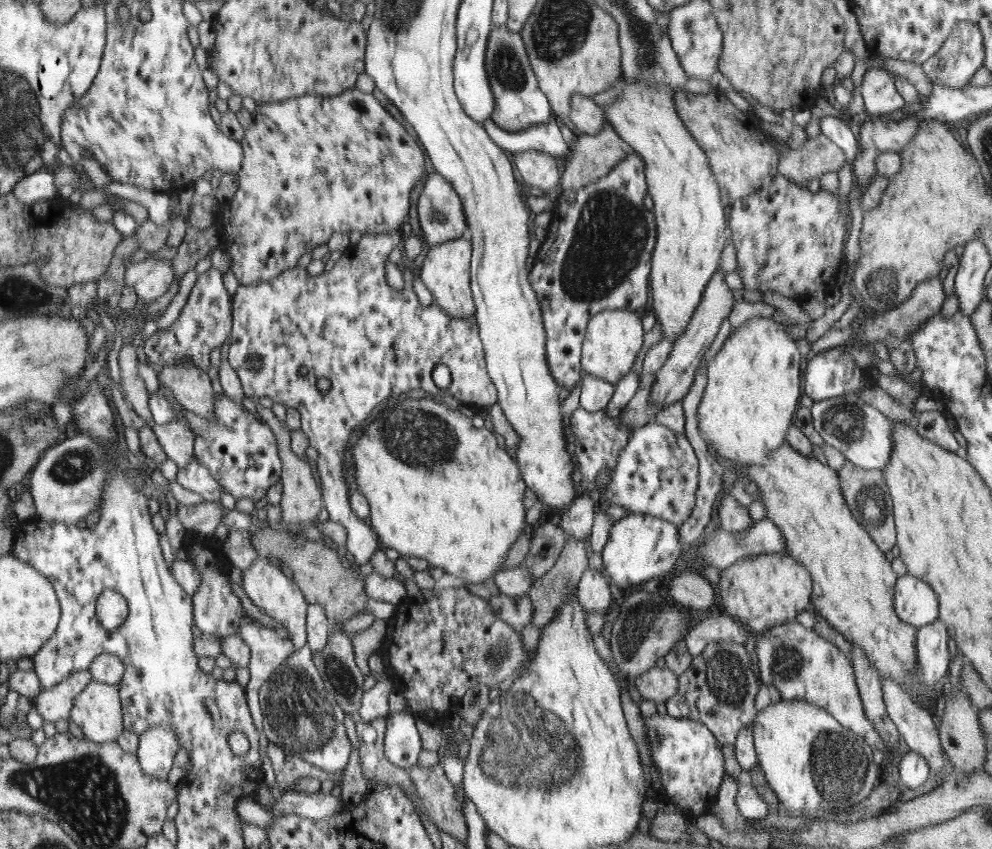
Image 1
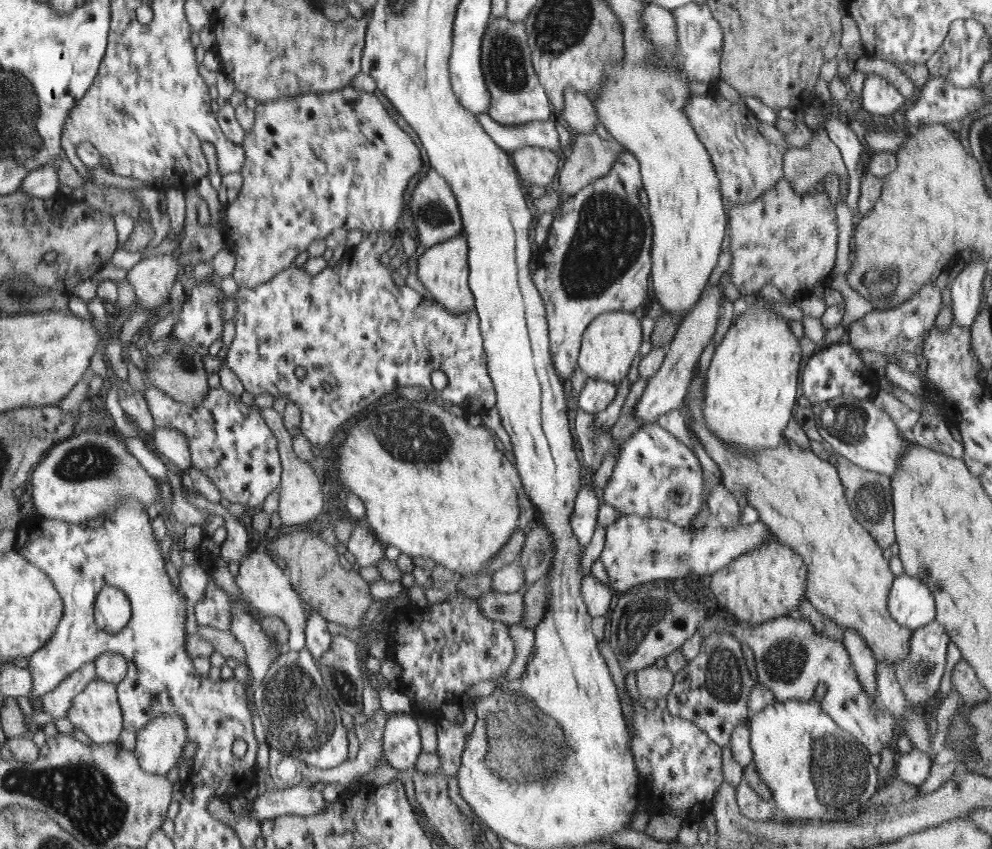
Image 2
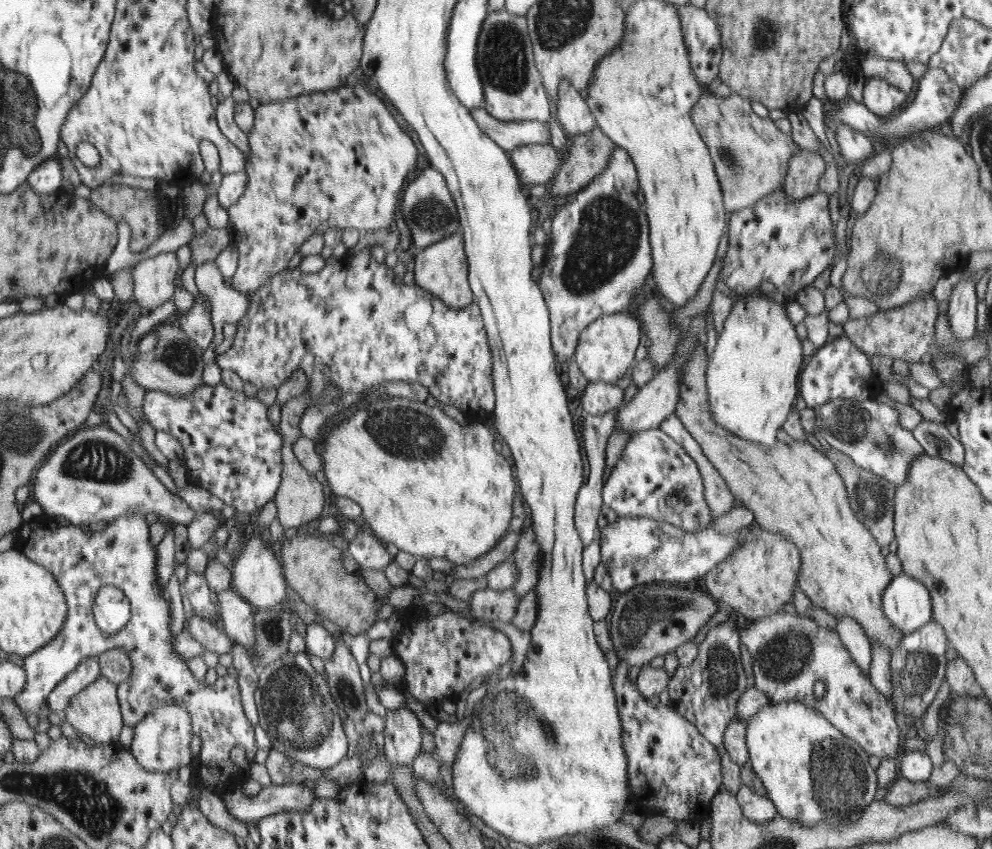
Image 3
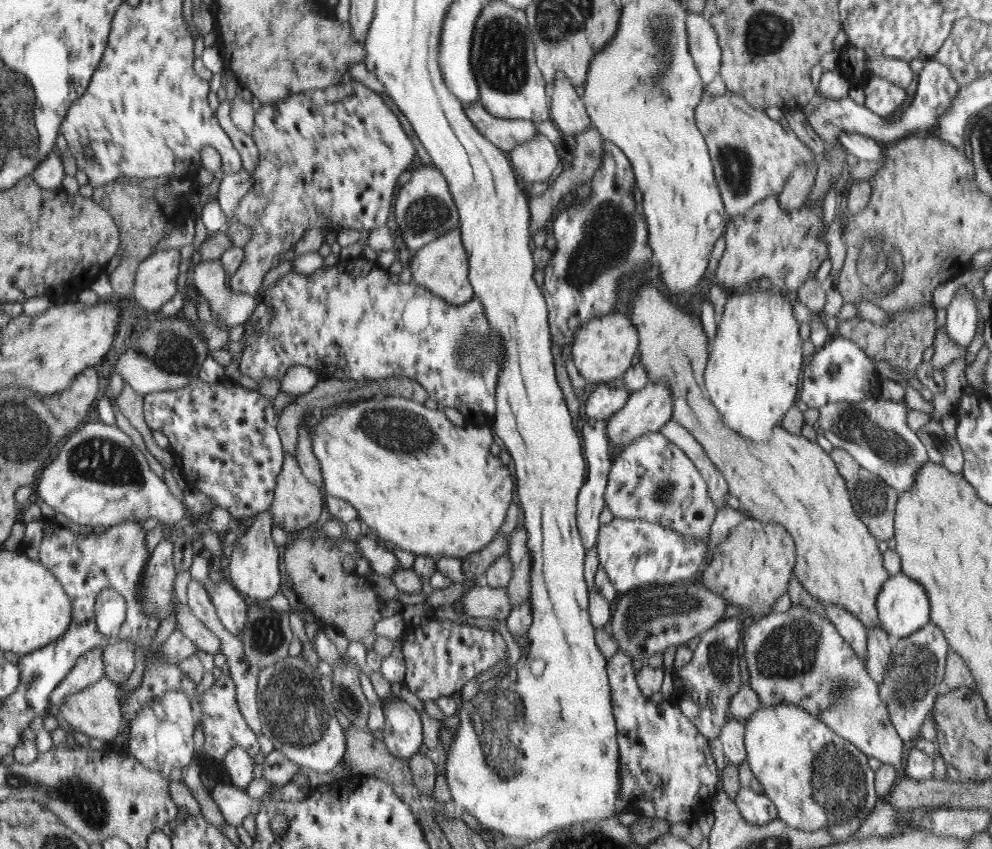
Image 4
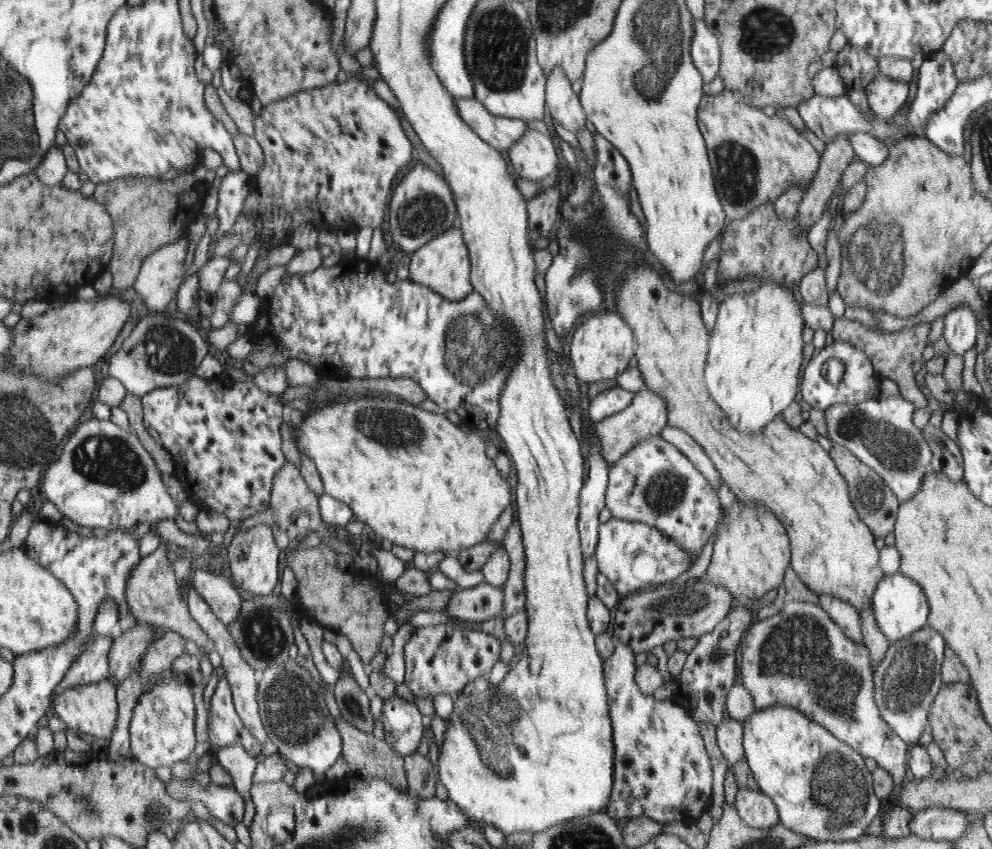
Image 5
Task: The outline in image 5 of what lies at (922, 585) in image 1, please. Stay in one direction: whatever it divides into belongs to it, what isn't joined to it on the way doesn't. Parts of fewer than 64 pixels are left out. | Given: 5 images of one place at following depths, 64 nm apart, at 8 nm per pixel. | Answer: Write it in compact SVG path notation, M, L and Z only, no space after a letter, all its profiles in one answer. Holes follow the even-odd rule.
M901 572L884 574L874 589L871 606L874 610L876 624L890 643L895 643L927 626L930 611L925 592L915 580L904 576Z

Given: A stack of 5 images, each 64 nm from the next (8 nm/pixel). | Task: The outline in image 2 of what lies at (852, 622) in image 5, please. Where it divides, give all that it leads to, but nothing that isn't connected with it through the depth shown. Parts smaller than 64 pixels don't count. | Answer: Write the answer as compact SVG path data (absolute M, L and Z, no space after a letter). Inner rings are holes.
M843 629L844 642L850 660L860 685L864 687L864 691L868 693L868 697L874 701L878 698L878 688L876 688L876 658L872 655L872 650L864 642L864 637L858 635L856 629Z

